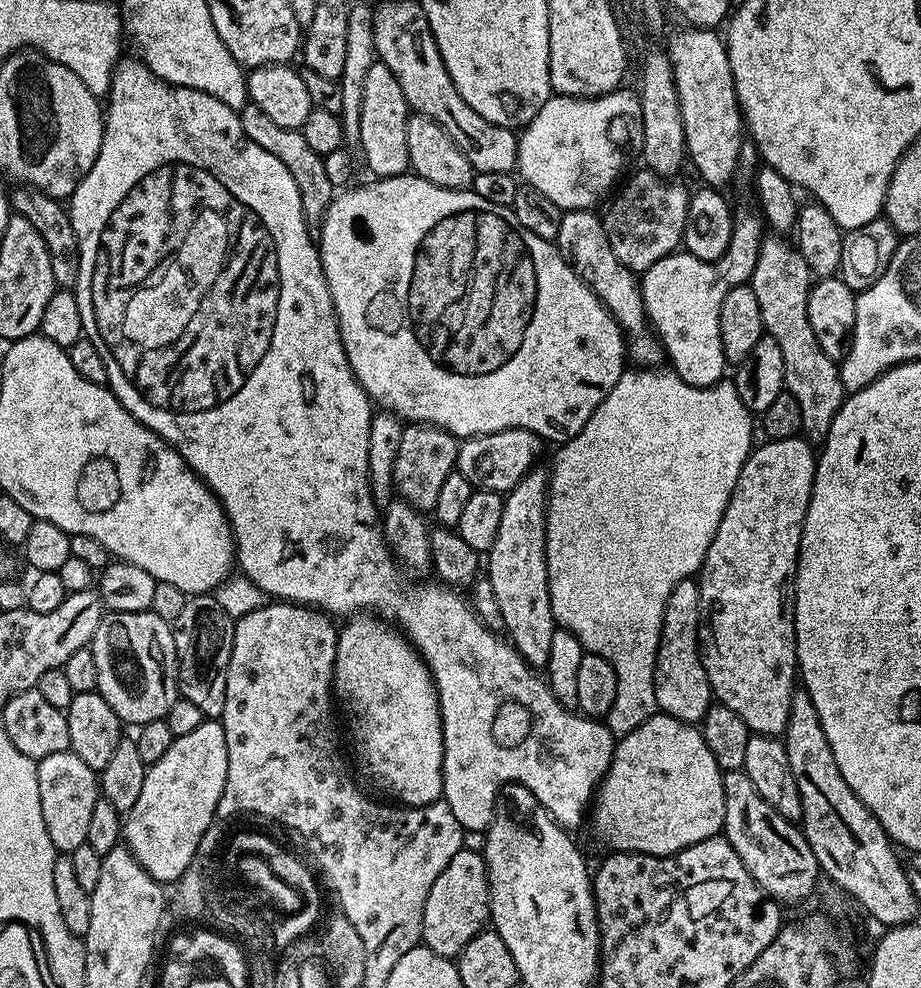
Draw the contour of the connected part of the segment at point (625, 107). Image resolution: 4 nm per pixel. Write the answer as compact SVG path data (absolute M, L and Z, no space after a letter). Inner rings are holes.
M617 90L605 96L587 98L559 94L549 96L542 110L538 110L535 118L523 125L519 133L516 159L519 179L525 184L534 186L534 190L539 190L541 194L546 194L546 198L550 198L550 202L554 202L554 206L558 206L564 212L583 208L595 209L597 207L595 204L617 187L618 181L625 175L624 167L627 166L628 160L640 156L642 146L640 97L635 91L624 91Z

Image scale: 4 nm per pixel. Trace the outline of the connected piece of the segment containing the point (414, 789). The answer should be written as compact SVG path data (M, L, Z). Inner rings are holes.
M357 614L347 621L348 624L339 629L336 637L336 661L334 662L334 674L332 675L332 691L335 699L344 703L350 719L356 723L356 736L360 739L360 772L359 775L369 780L380 792L385 792L385 797L399 802L405 806L422 806L433 804L441 799L444 794L444 731L442 730L442 718L440 717L440 703L436 693L436 684L432 680L432 671L424 664L414 645L408 641L408 637L399 628L385 622L375 614Z

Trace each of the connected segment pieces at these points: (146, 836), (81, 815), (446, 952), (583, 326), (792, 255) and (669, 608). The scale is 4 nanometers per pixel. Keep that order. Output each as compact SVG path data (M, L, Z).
M208 718L185 736L177 736L170 750L148 765L138 802L123 817L122 840L134 858L159 884L168 886L193 867L208 827L217 819L218 802L226 786L226 734L219 719Z
M72 751L62 754L50 754L50 758L36 761L38 774L38 798L42 802L42 819L46 822L46 834L54 842L57 853L70 854L78 846L87 844L86 833L90 827L90 817L94 811L94 802L102 799L98 773L78 754Z
M463 847L458 854L454 854L454 858L450 858L450 866L446 866L446 870L434 878L434 886L430 886L426 910L422 914L423 947L434 950L434 954L455 958L466 942L470 942L470 938L485 931L489 920L488 871L484 857Z
M415 174L385 176L369 181L369 184L357 183L333 199L318 225L318 247L350 370L354 370L362 390L366 390L373 405L396 413L405 422L433 424L457 438L485 436L507 428L536 432L541 441L553 440L556 446L575 438L626 369L626 337L607 306L565 262L555 243L538 238L538 234L530 234L530 230L518 222L511 208L494 206L494 202L486 202L486 198L478 198L478 194L470 190L434 186L434 182L426 182L426 178Z
M768 234L760 243L760 257L754 266L754 274L750 281L750 287L754 290L754 298L758 298L758 310L762 310L762 322L767 335L778 342L782 349L782 366L784 367L784 387L793 396L798 398L798 406L802 406L803 435L809 441L820 442L828 435L834 414L843 406L846 393L840 381L840 369L837 361L831 360L818 346L818 338L814 338L814 330L810 326L808 317L808 292L812 289L813 281L806 266L806 258L802 258L800 249L795 243L788 244L783 235Z
M695 579L674 586L662 618L662 634L654 666L654 698L657 709L687 724L699 725L714 703L712 687L702 655L702 601Z

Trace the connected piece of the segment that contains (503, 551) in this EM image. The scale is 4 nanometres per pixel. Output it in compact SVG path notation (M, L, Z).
M531 468L522 482L504 496L502 523L486 558L486 577L492 582L498 599L507 639L535 668L546 664L552 637L558 627L549 598L549 572L545 558L548 472L542 468Z

